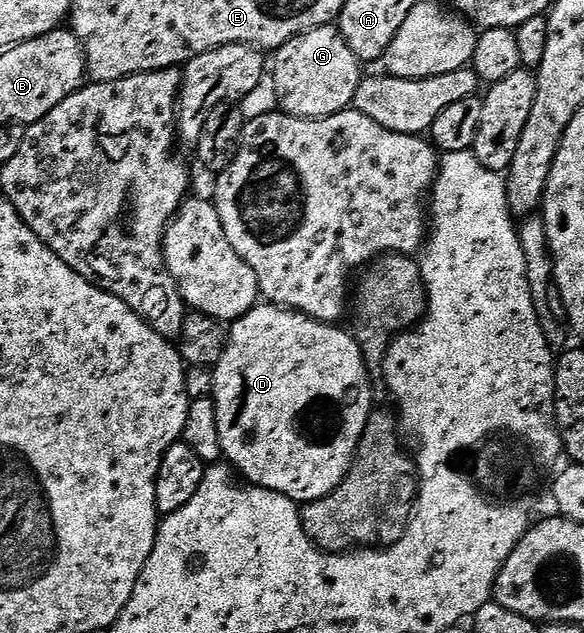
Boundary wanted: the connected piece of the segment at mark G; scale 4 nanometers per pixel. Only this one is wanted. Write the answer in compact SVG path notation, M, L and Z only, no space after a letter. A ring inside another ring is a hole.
M327 24L321 28L312 28L295 36L281 48L275 49L276 65L271 65L270 75L274 78L274 86L278 86L279 111L288 113L289 116L317 120L333 116L339 112L347 112L352 108L354 94L358 94L358 86L362 79L362 61L346 46L339 27Z

